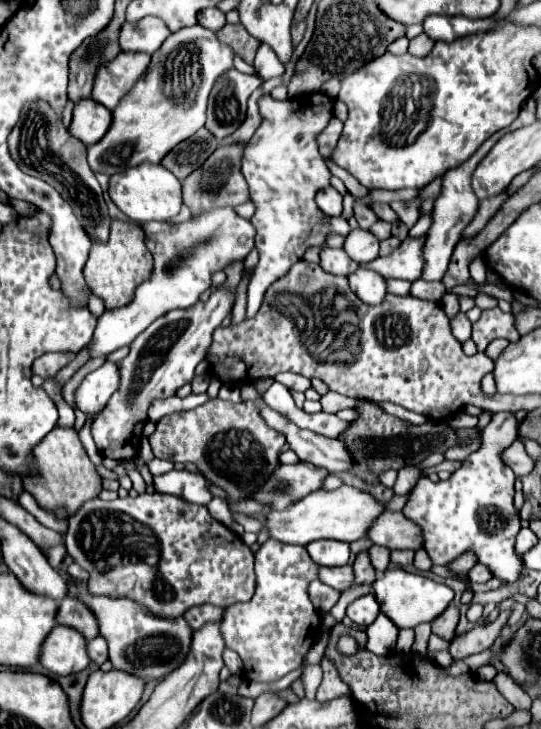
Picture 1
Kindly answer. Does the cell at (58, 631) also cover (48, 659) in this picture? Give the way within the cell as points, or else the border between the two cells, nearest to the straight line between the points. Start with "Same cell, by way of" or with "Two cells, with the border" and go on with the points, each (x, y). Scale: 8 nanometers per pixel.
Same cell, by way of (59, 650)

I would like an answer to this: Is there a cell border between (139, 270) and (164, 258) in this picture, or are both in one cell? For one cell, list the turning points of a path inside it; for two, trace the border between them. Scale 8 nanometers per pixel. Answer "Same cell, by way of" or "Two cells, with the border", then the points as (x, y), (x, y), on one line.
Two cells, with the border (123, 306), (134, 300), (136, 289), (148, 277), (151, 277), (154, 266), (153, 257), (145, 244), (146, 236), (142, 225)

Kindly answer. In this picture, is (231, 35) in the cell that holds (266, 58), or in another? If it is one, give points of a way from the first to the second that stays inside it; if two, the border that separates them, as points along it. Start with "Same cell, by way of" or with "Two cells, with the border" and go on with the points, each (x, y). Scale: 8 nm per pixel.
Two cells, with the border (253, 65), (257, 53), (257, 48), (259, 47), (260, 42)

